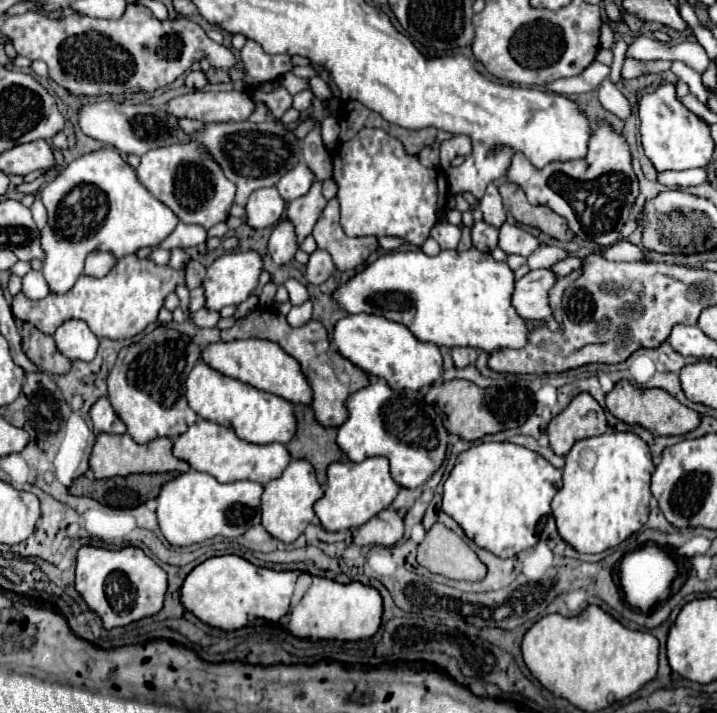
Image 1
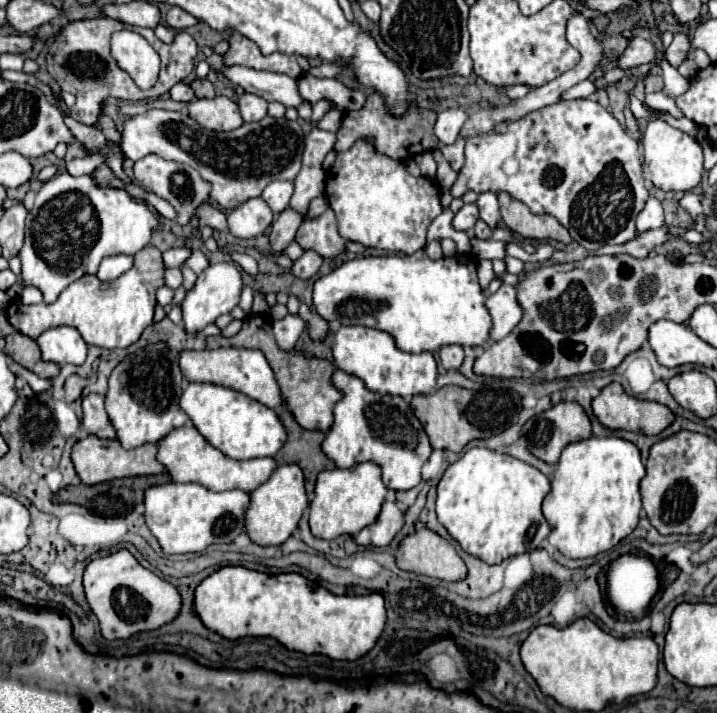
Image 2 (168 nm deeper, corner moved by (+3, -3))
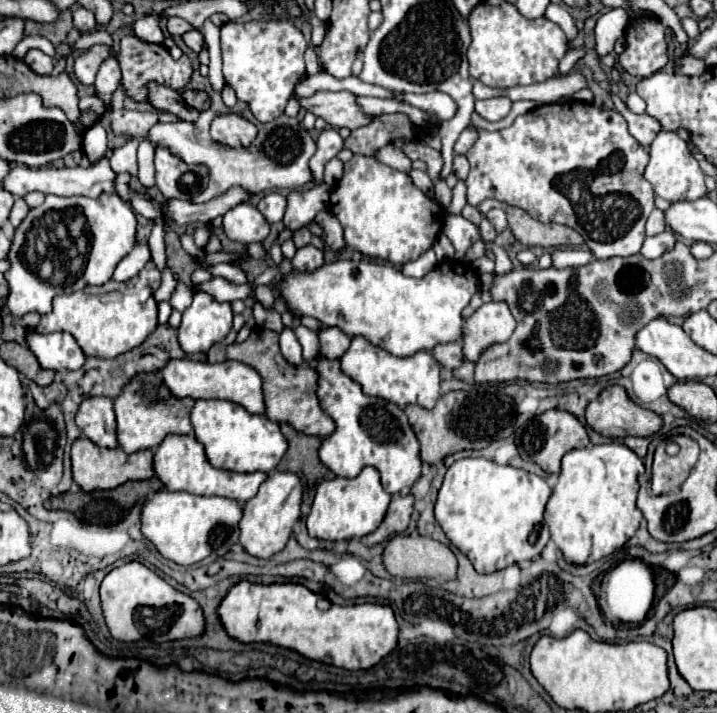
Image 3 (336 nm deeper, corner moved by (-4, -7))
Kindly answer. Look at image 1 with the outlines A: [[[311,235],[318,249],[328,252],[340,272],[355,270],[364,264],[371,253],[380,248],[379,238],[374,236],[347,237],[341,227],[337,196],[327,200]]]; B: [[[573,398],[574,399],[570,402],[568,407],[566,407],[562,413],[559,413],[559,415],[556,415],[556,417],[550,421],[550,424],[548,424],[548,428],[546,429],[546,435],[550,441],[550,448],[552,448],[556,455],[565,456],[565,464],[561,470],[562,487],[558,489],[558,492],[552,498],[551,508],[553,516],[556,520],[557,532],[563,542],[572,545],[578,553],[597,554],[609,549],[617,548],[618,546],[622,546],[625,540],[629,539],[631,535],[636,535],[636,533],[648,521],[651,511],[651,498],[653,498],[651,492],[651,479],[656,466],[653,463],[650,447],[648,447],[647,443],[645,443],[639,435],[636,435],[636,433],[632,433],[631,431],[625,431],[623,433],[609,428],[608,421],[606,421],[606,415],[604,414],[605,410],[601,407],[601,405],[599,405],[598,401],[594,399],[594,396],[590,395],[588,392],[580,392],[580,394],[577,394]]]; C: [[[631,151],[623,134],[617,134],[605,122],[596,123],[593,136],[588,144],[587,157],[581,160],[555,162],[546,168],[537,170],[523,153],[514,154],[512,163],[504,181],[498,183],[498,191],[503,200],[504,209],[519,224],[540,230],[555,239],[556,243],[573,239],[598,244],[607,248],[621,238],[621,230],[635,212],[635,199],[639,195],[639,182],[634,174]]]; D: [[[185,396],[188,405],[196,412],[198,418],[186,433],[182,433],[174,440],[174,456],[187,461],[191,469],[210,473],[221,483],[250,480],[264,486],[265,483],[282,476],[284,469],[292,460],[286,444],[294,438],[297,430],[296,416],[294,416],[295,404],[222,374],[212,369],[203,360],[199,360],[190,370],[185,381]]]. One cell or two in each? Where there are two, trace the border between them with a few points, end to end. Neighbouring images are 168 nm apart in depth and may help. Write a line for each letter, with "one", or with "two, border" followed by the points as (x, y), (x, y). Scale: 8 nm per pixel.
A: one
B: two, border (609, 428), (601, 434), (580, 438), (565, 456)
C: two, border (504, 181), (515, 182), (532, 204), (543, 204), (557, 212), (566, 221), (575, 238)
D: two, border (198, 417), (228, 425), (238, 436), (251, 442), (282, 442), (285, 445)

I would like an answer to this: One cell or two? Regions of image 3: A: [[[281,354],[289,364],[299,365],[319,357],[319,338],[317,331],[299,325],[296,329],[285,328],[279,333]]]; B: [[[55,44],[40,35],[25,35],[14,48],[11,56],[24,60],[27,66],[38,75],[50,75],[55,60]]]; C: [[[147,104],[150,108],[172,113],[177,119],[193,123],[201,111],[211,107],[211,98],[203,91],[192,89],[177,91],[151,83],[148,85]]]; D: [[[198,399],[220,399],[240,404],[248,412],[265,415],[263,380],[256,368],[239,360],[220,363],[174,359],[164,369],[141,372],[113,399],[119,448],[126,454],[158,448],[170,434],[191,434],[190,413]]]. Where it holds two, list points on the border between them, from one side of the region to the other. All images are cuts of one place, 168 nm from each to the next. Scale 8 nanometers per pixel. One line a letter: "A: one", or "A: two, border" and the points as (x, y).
A: two, border (294, 329), (293, 332), (302, 349), (303, 360)
B: two, border (52, 57), (41, 49), (31, 48), (24, 55), (24, 59)
C: two, border (181, 91), (180, 94), (183, 101), (200, 111)
D: two, border (161, 370), (163, 383), (175, 395), (178, 397), (189, 396), (194, 401)

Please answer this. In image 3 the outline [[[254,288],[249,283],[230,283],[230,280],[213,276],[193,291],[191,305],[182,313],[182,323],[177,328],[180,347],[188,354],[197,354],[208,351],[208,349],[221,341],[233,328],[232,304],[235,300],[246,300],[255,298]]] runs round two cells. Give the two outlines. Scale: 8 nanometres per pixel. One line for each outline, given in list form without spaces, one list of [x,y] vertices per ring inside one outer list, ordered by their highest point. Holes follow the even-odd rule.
[[[213,276],[196,289],[203,290],[207,294],[211,294],[214,299],[219,302],[234,302],[235,300],[246,300],[247,298],[255,298],[254,288],[249,283],[230,283],[230,280],[222,279],[220,276]]]
[[[194,289],[191,305],[182,313],[182,323],[177,328],[180,347],[188,354],[197,354],[221,341],[233,328],[233,316],[235,316],[230,302],[219,302],[203,290]]]

